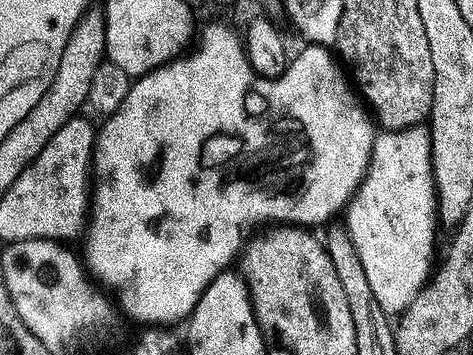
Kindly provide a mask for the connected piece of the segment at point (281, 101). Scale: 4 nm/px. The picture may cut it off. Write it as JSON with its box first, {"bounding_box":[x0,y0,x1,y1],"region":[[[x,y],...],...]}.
{"bounding_box":[82,25,378,327],"region":[[[208,25],[204,34],[199,34],[198,41],[199,39],[201,45],[196,50],[192,49],[187,55],[181,55],[139,78],[133,84],[130,95],[126,95],[126,103],[122,103],[120,110],[107,118],[98,129],[94,154],[94,188],[90,193],[90,220],[82,241],[82,261],[87,272],[101,286],[109,285],[116,292],[115,300],[118,302],[119,312],[124,312],[130,320],[142,325],[141,327],[174,327],[172,325],[179,321],[187,322],[210,283],[214,283],[218,275],[233,268],[250,234],[256,231],[251,229],[264,224],[267,226],[269,223],[273,226],[317,227],[316,225],[327,226],[335,222],[339,218],[336,216],[339,213],[341,216],[347,210],[360,189],[360,184],[368,173],[368,165],[372,162],[372,147],[378,136],[377,126],[369,110],[362,104],[349,74],[342,68],[331,48],[322,45],[305,48],[305,53],[300,53],[297,57],[295,54],[294,60],[280,80],[266,81],[252,70],[241,34],[236,34],[230,26]]]}

